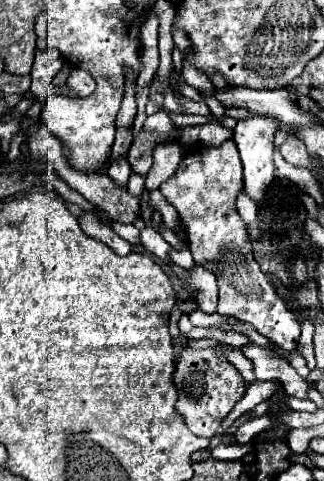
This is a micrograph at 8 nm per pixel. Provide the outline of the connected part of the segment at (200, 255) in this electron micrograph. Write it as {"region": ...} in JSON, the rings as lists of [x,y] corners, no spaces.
{"region":[[[233,140],[221,146],[201,146],[189,150],[175,174],[159,186],[161,194],[179,212],[187,236],[187,248],[201,266],[209,266],[217,278],[219,314],[245,320],[257,328],[259,334],[293,352],[299,342],[301,326],[295,314],[287,308],[283,298],[271,288],[265,274],[253,258],[253,244],[247,236],[247,226],[237,212],[237,196],[243,190],[241,160]]]}

